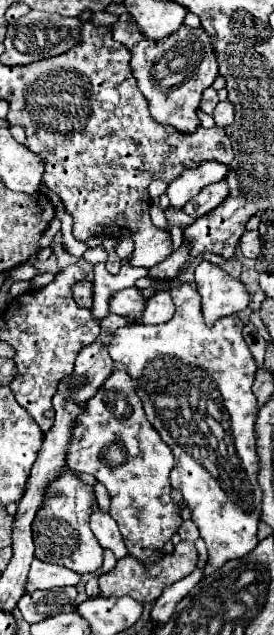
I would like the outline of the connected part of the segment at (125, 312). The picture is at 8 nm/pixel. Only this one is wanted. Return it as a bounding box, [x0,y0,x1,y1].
[109,289,145,323]

